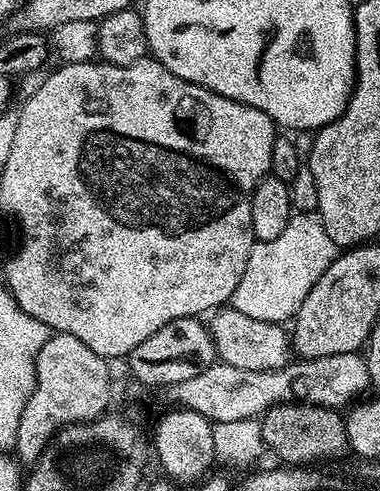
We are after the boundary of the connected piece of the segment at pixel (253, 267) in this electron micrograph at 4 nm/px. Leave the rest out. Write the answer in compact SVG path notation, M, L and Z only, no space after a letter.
M294 213L288 221L288 229L273 241L255 242L252 253L248 253L248 265L244 265L244 277L236 285L229 306L247 317L256 317L279 325L293 320L304 305L304 297L320 281L324 269L336 258L332 237L324 229L321 219L314 213Z

